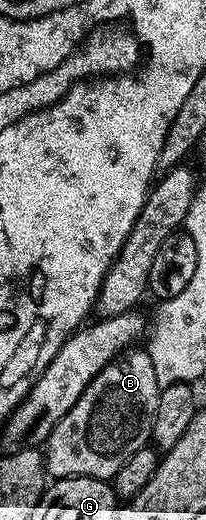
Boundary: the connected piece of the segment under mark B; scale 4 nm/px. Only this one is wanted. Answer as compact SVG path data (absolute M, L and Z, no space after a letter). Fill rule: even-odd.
M131 348L119 357L109 361L84 387L84 395L72 403L72 411L56 423L56 427L50 433L49 439L44 443L44 456L46 458L46 471L51 478L64 477L92 477L101 479L113 479L116 471L136 455L136 451L147 448L151 444L150 432L154 426L156 415L156 403L158 402L159 384L156 379L156 371L152 367L152 359L145 348Z

